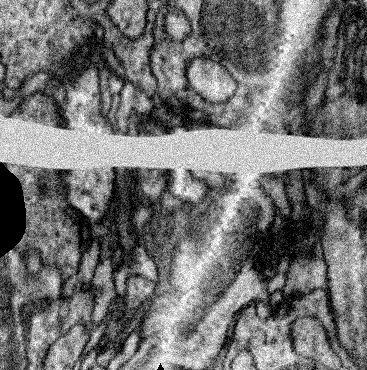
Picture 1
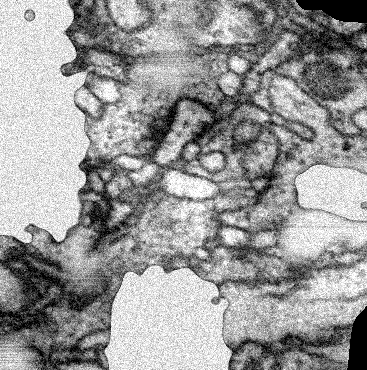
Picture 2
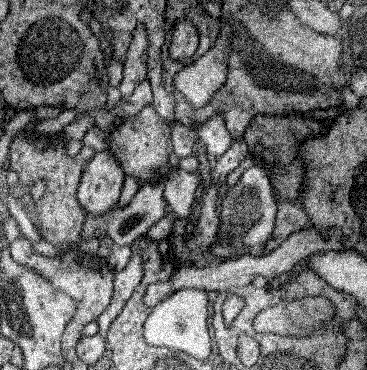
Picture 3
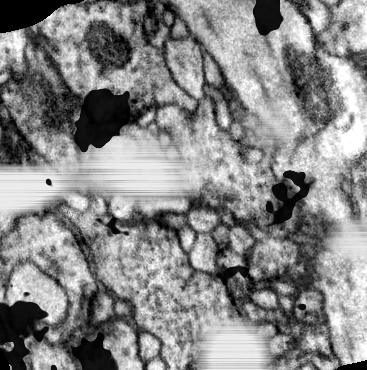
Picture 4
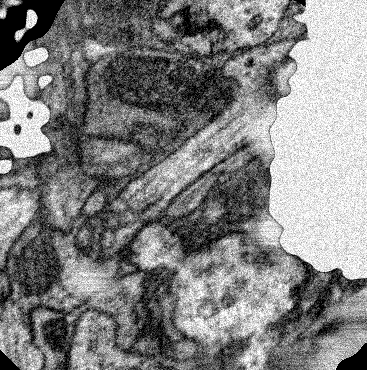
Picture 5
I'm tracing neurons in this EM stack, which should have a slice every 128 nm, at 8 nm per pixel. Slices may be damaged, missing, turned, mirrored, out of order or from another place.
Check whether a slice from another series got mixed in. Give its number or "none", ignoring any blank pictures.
none

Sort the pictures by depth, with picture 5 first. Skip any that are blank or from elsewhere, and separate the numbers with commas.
5, 1, 3, 2, 4

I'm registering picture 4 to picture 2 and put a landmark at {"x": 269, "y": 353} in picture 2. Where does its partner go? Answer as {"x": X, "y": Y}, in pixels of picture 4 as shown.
{"x": 294, "y": 33}

